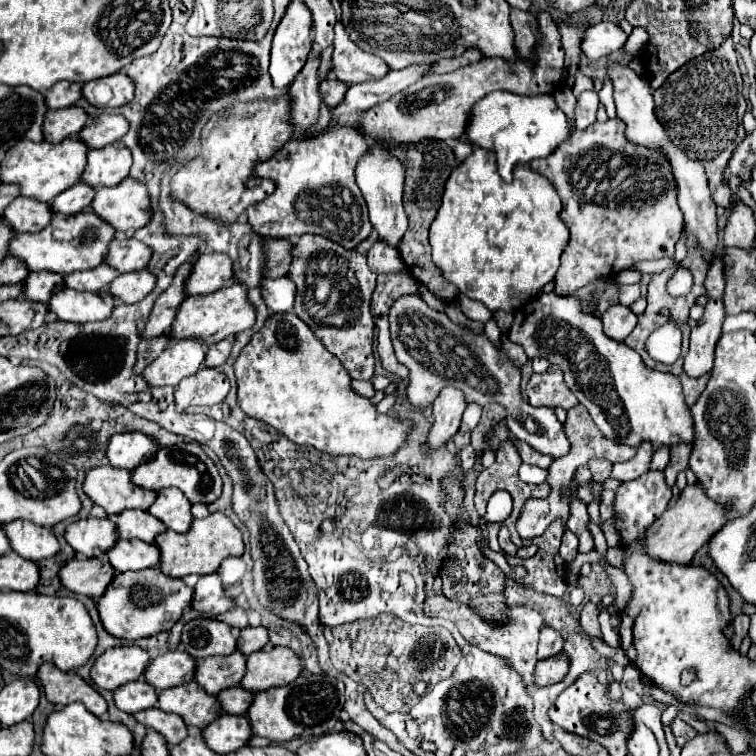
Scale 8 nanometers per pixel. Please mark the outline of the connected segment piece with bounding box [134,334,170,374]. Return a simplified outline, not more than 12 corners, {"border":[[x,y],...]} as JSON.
{"border":[[168,336],[140,340],[134,374],[140,374],[166,346]]}

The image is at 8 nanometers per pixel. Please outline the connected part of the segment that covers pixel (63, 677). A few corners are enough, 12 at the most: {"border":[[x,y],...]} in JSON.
{"border":[[42,664],[40,680],[48,702],[82,702],[98,718],[106,700],[78,674]]}

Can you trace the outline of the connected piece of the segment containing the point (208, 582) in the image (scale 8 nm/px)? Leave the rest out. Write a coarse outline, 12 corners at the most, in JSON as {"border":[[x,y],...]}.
{"border":[[218,574],[200,576],[194,610],[218,616],[234,606]]}

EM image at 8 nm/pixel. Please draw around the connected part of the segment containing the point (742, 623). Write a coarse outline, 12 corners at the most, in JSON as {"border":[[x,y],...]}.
{"border":[[738,614],[732,622],[734,640],[730,646],[738,650],[746,638],[750,616]]}

